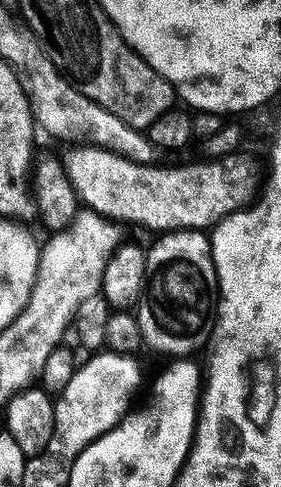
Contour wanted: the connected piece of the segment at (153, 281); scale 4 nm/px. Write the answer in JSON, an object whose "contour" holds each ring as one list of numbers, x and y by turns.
{"contour":[[172,230,159,233,155,238,158,239,151,246,148,246,146,250,146,283,142,286,142,295,139,296,136,303,136,313,138,323,140,324,142,340,147,347,151,346,152,349,160,350,164,354,174,354,170,356,190,356,195,353,190,340,182,342,182,340,176,340,176,338,168,338,166,334,158,332,158,328,154,328,152,318,148,318,150,312,152,312,148,298,160,298,162,296,162,290,164,290,164,284,166,284,166,268,182,264,182,258,194,262,200,268,204,280,208,282,208,288,218,288,214,257,210,251,210,239,201,230]]}

